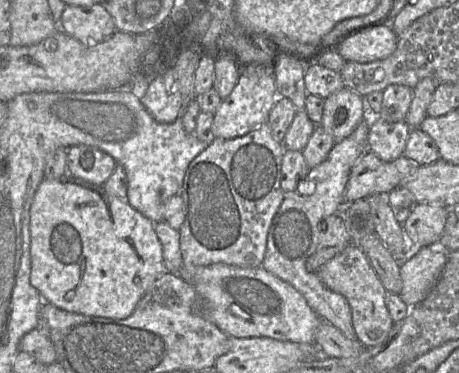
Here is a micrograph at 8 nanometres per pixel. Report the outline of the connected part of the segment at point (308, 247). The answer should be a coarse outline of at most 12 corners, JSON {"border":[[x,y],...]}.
{"border":[[371,118],[333,145],[268,231],[266,271],[322,320],[355,339],[351,309],[306,261],[321,222],[344,206]]}

